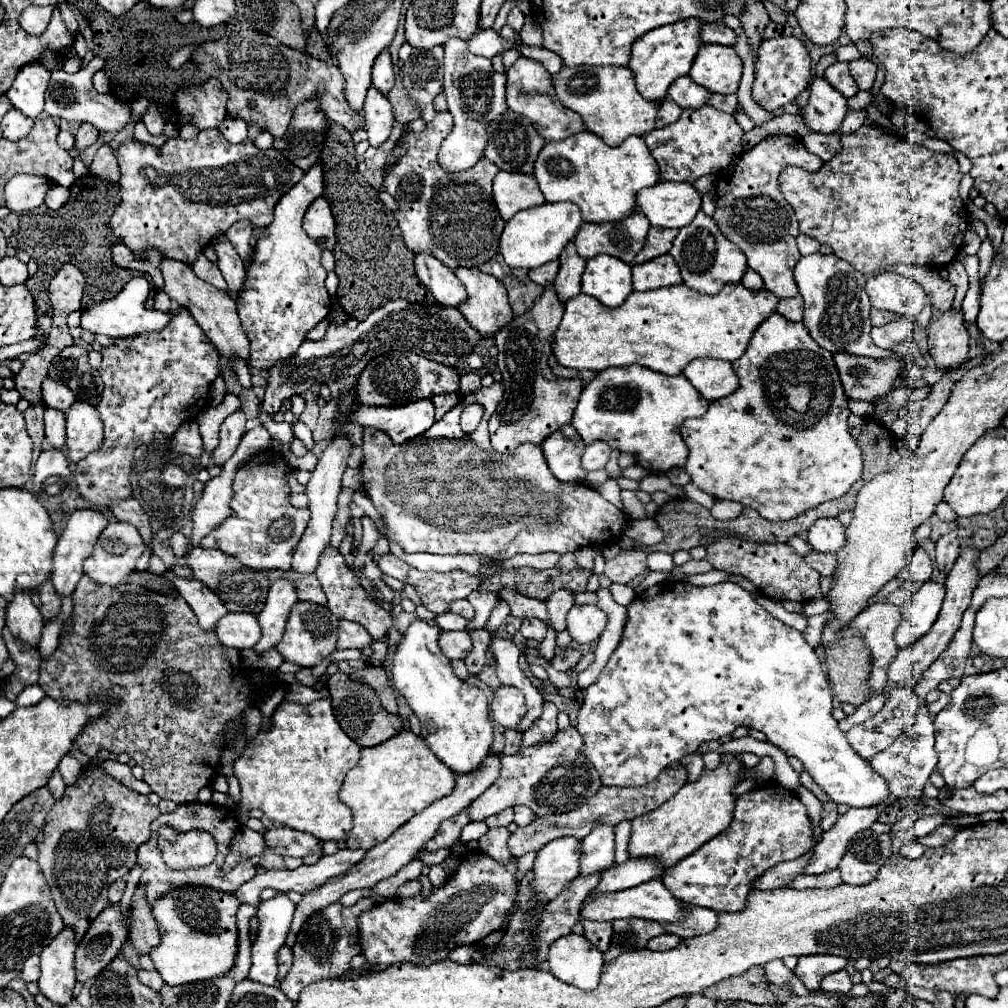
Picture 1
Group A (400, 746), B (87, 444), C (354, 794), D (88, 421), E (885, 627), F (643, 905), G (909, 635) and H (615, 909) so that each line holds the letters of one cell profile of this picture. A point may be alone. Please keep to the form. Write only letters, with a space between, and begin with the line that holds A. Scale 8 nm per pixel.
A C
B D
E
F H
G

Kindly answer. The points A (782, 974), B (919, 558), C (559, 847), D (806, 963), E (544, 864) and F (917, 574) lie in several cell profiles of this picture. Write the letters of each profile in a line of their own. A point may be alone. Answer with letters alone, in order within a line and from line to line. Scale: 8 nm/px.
A
B F
C E
D

